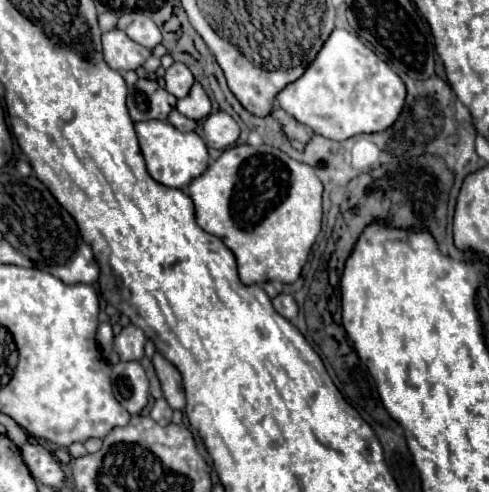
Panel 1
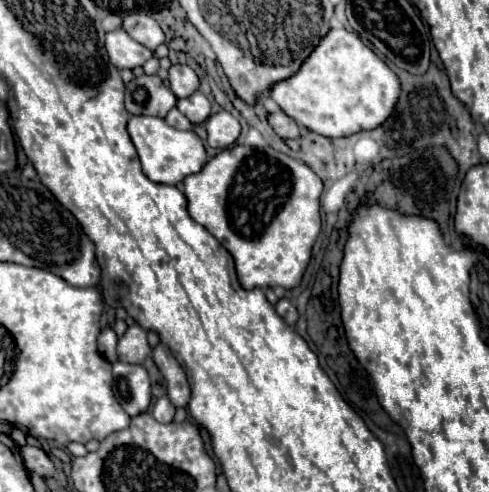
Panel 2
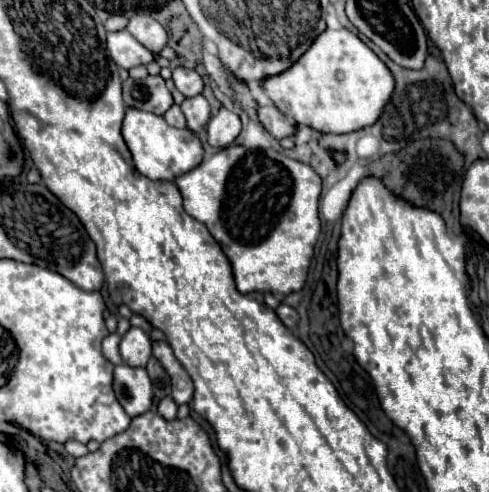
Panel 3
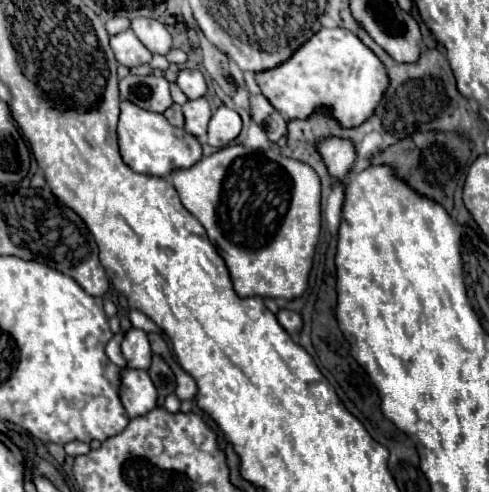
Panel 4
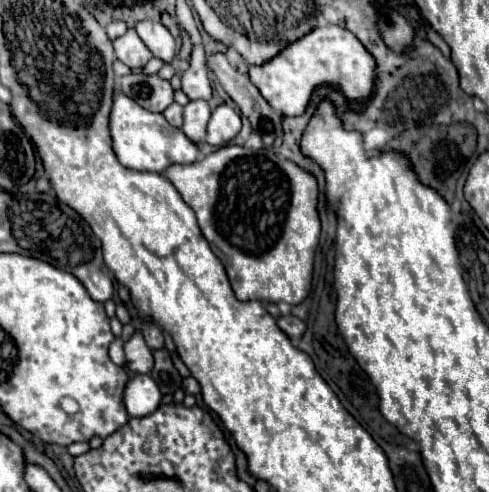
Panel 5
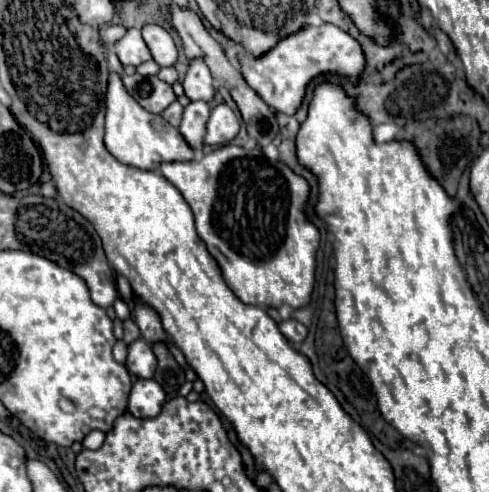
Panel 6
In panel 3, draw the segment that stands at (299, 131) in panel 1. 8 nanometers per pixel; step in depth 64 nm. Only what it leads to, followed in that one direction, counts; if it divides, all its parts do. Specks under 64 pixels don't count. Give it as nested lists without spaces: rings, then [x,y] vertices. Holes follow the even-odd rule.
[[[260,106],[258,108],[258,118],[262,122],[262,126],[274,136],[274,138],[286,138],[286,136],[294,136],[296,134],[296,124],[292,120],[288,120],[288,116],[284,116],[278,108],[274,106]]]

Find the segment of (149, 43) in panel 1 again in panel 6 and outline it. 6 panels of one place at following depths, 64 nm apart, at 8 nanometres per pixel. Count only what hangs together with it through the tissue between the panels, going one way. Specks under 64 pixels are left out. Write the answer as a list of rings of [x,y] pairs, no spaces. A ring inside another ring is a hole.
[[[144,24],[142,38],[152,52],[152,58],[160,66],[174,66],[174,62],[178,58],[178,50],[166,28],[162,28],[158,24]]]

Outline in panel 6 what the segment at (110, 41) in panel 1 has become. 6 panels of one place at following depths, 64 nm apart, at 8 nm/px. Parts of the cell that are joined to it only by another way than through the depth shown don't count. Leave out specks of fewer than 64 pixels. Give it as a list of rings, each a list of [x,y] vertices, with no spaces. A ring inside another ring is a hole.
[[[130,28],[124,34],[124,38],[114,44],[114,52],[124,66],[140,66],[142,62],[152,58],[148,46],[144,44],[144,40],[140,36],[140,30],[136,30],[136,28]]]

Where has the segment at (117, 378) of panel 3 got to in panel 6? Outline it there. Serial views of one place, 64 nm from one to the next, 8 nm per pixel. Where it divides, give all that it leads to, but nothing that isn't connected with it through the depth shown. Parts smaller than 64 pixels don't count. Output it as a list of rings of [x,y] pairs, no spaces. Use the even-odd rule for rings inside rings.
[[[138,378],[128,396],[128,412],[136,418],[152,418],[164,404],[164,390],[152,378]]]

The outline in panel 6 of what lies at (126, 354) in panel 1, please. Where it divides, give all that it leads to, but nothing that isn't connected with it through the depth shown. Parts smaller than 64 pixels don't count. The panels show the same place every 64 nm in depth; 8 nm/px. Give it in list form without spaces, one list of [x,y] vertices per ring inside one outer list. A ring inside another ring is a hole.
[[[138,338],[132,344],[128,344],[126,368],[136,376],[152,378],[156,370],[156,356],[152,352],[152,346],[144,338]]]

